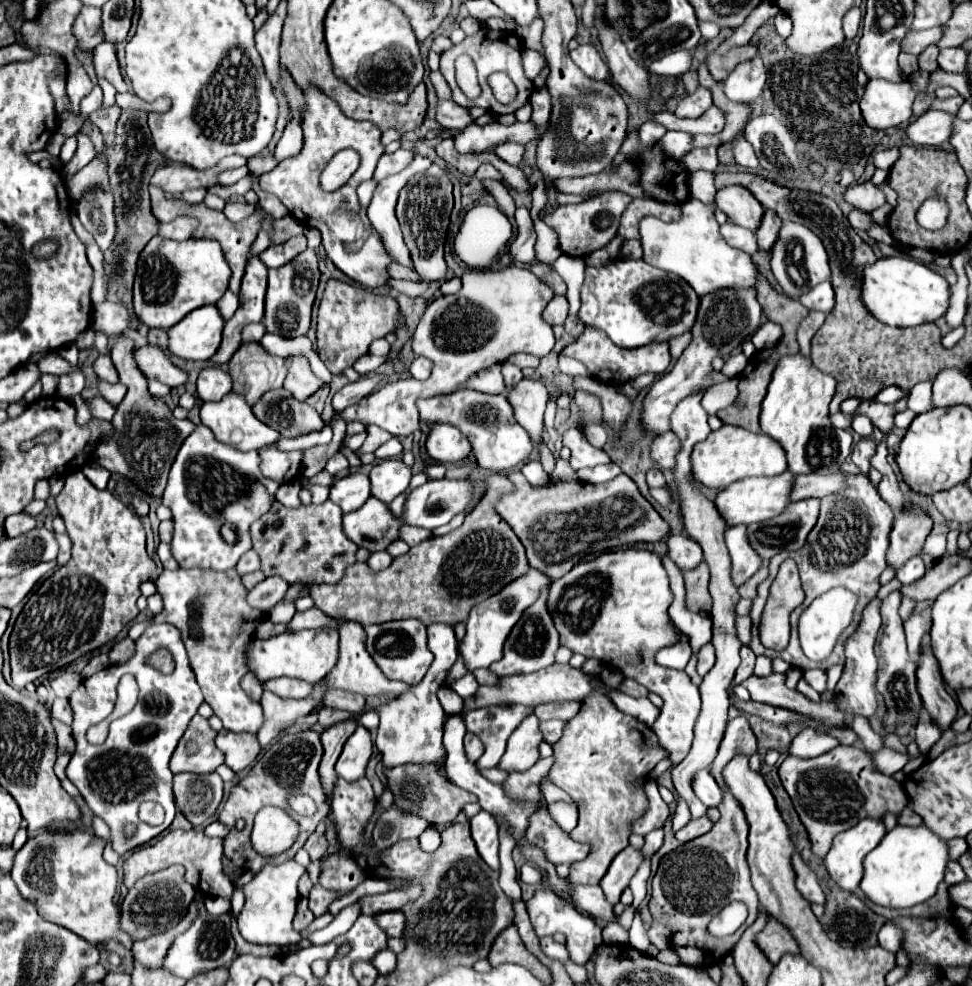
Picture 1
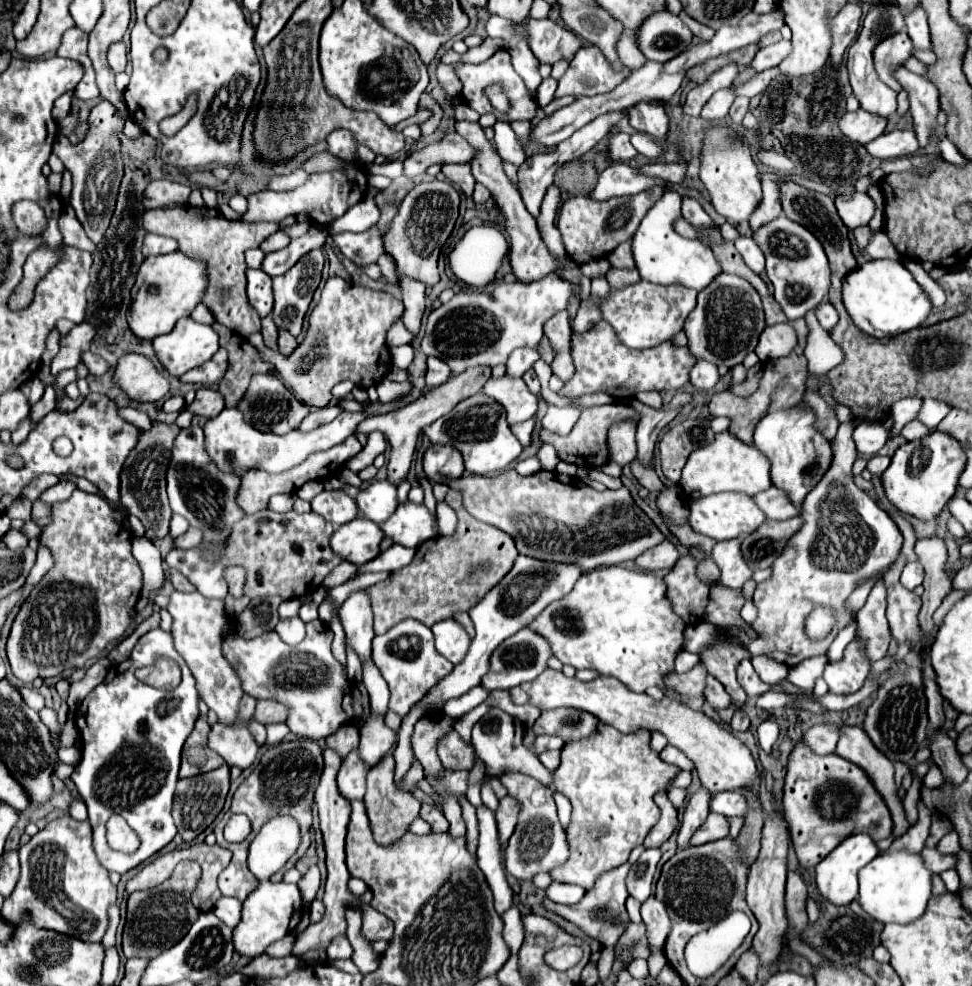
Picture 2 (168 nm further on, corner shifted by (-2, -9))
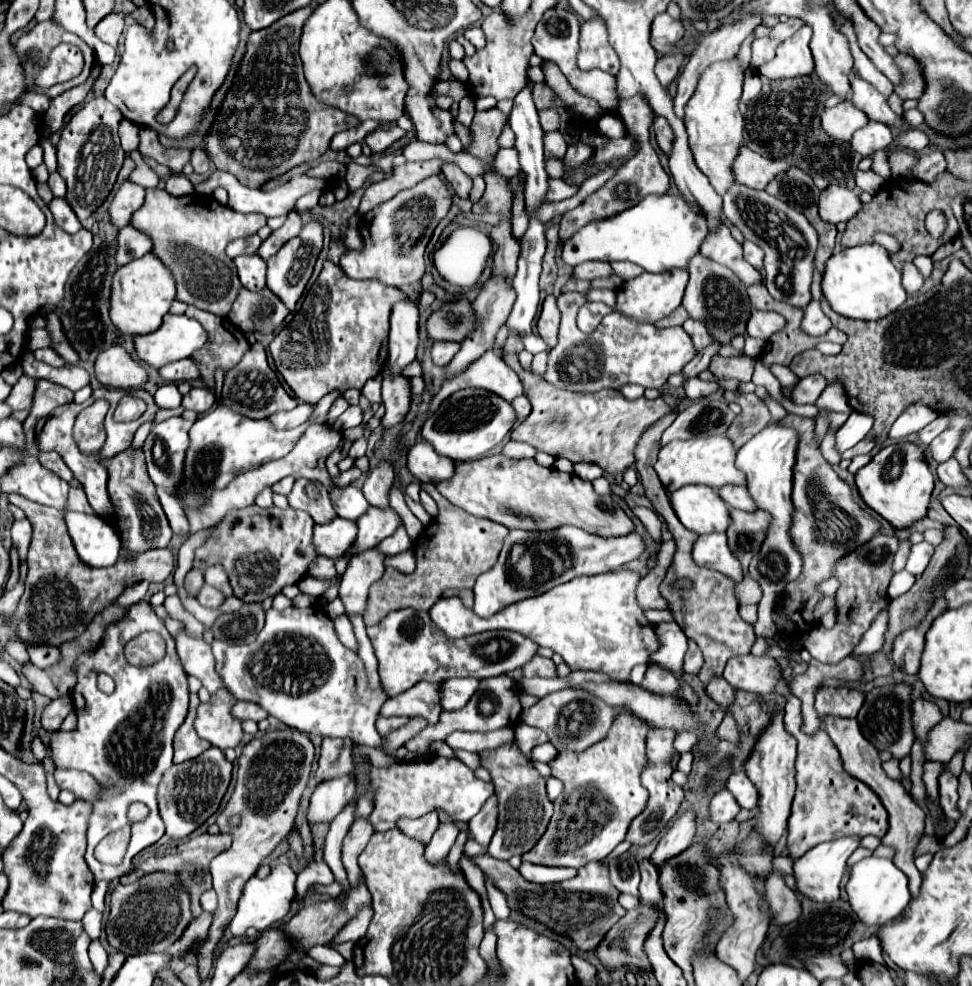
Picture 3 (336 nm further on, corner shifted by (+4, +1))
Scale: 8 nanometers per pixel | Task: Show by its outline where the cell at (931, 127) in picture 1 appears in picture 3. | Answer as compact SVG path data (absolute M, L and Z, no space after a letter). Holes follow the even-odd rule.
M869 122L865 128L859 128L849 140L851 150L859 152L861 156L871 156L879 150L887 150L891 142L893 142L893 132L879 122Z

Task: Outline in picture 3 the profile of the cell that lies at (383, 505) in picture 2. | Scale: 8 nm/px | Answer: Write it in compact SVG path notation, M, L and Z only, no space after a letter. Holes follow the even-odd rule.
M345 486L345 488L333 488L331 500L335 504L337 516L345 520L357 520L369 510L369 504L363 496L363 492L357 486Z

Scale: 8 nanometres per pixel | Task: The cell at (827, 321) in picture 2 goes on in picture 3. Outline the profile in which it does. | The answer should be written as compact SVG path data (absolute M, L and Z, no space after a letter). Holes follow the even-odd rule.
M813 300L805 308L805 316L801 322L801 330L809 336L823 336L831 328L831 320L823 314L819 300Z

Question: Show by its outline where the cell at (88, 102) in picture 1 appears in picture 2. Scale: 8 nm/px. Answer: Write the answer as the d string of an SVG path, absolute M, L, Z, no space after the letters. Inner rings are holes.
M101 100L99 104L95 104L95 108L89 114L91 130L89 130L85 142L79 142L77 146L73 146L73 154L69 154L63 160L65 168L71 170L71 174L73 174L73 190L71 190L69 204L73 206L83 230L95 244L99 244L103 240L103 236L109 228L119 182L123 178L121 144L117 142L117 136L115 136L115 132L119 132L123 128L123 122L125 120L121 118L121 114L117 114L117 108L111 102Z

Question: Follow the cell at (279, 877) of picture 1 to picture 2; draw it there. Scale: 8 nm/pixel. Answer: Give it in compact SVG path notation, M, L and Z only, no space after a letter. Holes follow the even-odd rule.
M259 882L259 886L243 902L243 918L233 930L235 950L247 958L261 956L273 942L285 938L301 920L301 894L297 884L287 882Z

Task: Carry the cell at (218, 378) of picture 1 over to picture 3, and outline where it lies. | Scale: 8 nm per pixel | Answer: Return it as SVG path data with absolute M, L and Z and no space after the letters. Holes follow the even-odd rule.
M203 386L191 388L191 392L183 396L183 408L195 410L195 412L199 412L199 414L207 412L213 404L215 404L213 392L211 392L209 388L203 388Z

